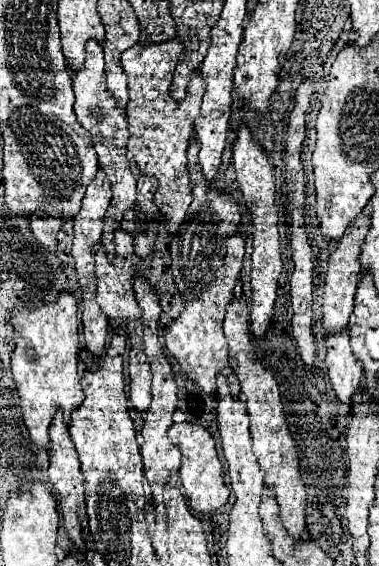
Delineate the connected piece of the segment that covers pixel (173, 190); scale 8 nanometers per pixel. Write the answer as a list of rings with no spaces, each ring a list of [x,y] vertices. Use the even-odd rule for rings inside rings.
[[[178,39],[166,41],[160,45],[134,45],[126,49],[120,57],[122,69],[128,75],[128,149],[132,149],[134,161],[144,175],[158,179],[158,191],[154,195],[154,203],[166,219],[168,233],[174,235],[184,221],[188,205],[192,201],[192,185],[186,173],[186,149],[192,135],[194,119],[198,117],[200,101],[202,101],[202,77],[198,71],[192,75],[186,99],[172,101],[170,99],[170,81],[174,75],[174,67],[178,63],[178,55],[182,53],[182,43]]]

